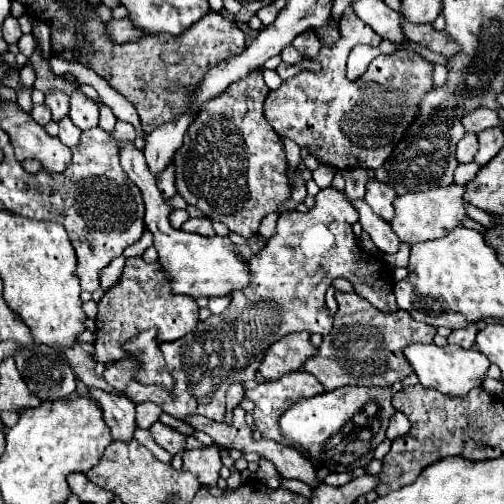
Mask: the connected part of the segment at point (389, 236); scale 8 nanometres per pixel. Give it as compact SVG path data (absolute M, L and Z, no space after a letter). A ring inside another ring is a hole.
M363 199L351 201L355 205L355 209L359 211L359 223L361 227L371 235L373 243L383 251L383 253L397 253L399 251L399 237L393 235L393 229L389 223L385 223L381 217L373 215L373 211L369 209L369 205L363 203Z

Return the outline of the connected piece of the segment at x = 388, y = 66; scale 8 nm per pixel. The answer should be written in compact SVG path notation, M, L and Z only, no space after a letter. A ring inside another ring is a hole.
M347 7L339 23L339 39L333 45L323 45L319 49L319 57L311 57L311 61L321 63L321 71L299 71L295 77L283 81L283 85L271 91L265 99L265 117L269 117L273 129L279 135L295 141L301 149L307 149L309 155L315 157L321 165L331 165L335 169L377 169L391 155L393 147L397 145L397 139L401 139L405 127L409 125L409 119L417 115L417 103L421 101L421 95L429 91L429 87L433 85L433 65L417 53L403 49L391 55L379 55L371 61L369 69L357 81L349 81L345 71L347 55L359 43L373 45L369 41L371 37L377 37L377 33L369 29L365 23L361 23L361 19L353 15L353 9Z

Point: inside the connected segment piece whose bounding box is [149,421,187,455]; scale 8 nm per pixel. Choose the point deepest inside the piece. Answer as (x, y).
(173, 441)

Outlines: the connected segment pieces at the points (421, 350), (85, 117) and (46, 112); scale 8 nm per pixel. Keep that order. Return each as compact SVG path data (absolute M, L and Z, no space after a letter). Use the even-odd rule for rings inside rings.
M415 343L415 345L407 345L403 349L407 361L411 363L415 375L419 377L419 383L423 387L429 389L437 389L445 395L465 395L475 387L481 387L481 381L485 379L485 373L489 369L489 359L477 351L477 349L463 349L457 345L445 345L445 347L437 347L435 343L431 345L423 345L423 343Z
M73 91L69 117L83 131L89 129L89 127L97 127L97 123L99 123L99 105L95 101L91 101L83 91ZM75 107L77 107L77 111L75 111Z
M43 103L43 105L33 105L31 109L31 117L39 123L39 125L47 125L51 121L51 109Z

